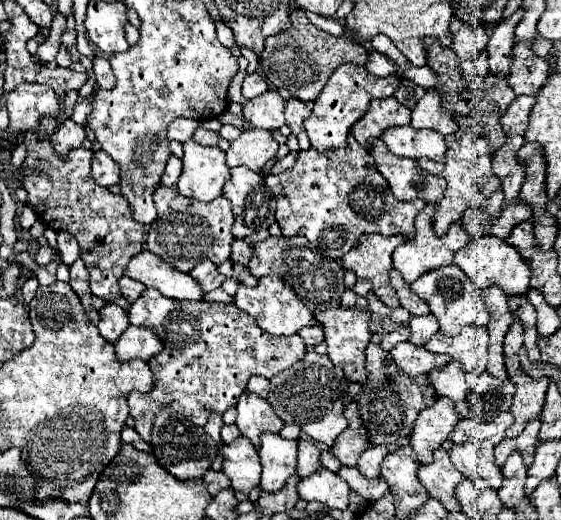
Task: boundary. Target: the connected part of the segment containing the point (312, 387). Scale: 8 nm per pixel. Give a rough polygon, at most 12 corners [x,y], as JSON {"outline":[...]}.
{"outline":[[307,350],[271,378],[285,424],[331,446],[347,428],[341,366]]}

